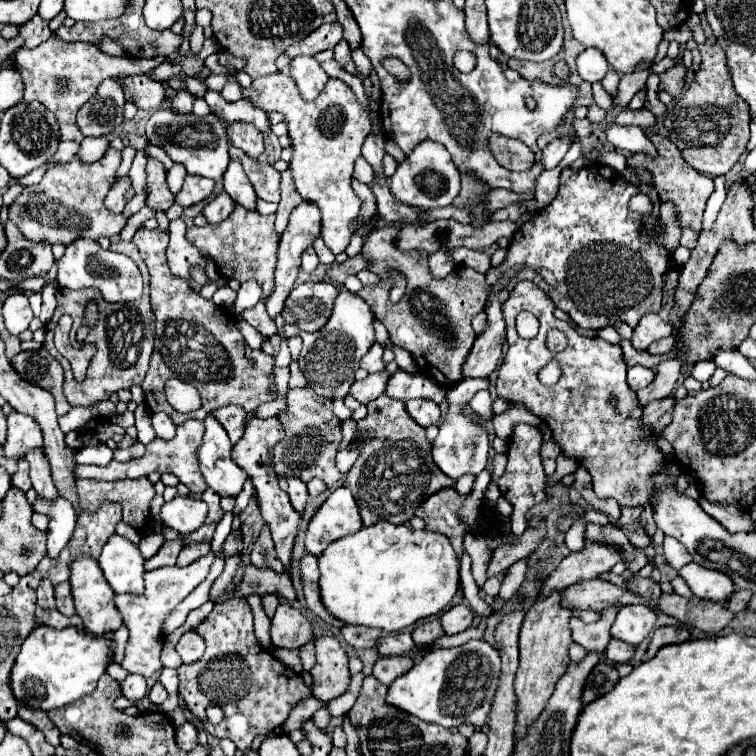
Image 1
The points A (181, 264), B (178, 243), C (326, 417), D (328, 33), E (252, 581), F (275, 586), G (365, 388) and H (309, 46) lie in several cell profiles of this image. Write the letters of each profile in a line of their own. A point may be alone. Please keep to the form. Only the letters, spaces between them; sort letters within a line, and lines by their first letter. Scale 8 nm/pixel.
A B
C
D H
E F
G

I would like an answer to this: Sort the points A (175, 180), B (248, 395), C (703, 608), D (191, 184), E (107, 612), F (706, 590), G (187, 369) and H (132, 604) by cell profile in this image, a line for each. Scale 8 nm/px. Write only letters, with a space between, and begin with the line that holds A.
A
B G
C
D
E
F
H

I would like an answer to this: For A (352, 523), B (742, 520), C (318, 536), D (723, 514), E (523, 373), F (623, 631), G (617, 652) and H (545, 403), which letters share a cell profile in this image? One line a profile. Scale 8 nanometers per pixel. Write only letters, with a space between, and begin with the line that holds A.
A C
B D
E H
F
G

